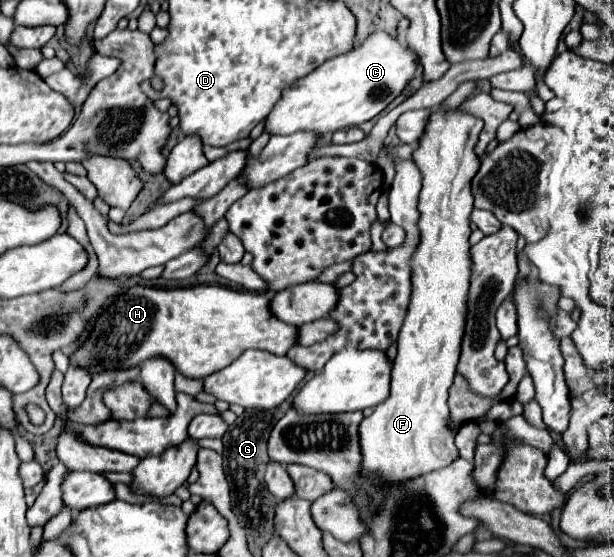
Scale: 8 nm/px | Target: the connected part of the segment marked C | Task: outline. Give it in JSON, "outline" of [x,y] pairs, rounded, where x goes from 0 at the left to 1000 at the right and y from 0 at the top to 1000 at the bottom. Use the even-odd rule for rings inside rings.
{"outline":[[[612,57],[612,65],[593,72],[590,83],[531,108],[515,126],[463,158],[456,180],[430,212],[430,237],[450,244],[495,233],[524,244],[531,237],[599,219],[661,158],[681,126],[684,118],[678,115],[678,101],[671,101],[651,72],[629,57]]]}

